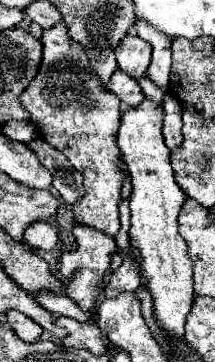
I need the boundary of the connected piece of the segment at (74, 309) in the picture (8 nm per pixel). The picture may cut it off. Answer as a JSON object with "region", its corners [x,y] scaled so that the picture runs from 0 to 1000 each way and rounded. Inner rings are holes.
{"region":[[[209,801],[172,807],[172,812],[144,812],[181,845],[200,845],[209,856],[228,856],[237,867],[256,873],[321,873],[321,878],[349,878],[367,890],[395,890],[405,873],[395,862],[349,840],[330,834],[312,818],[284,818],[284,812],[219,812]]]}

